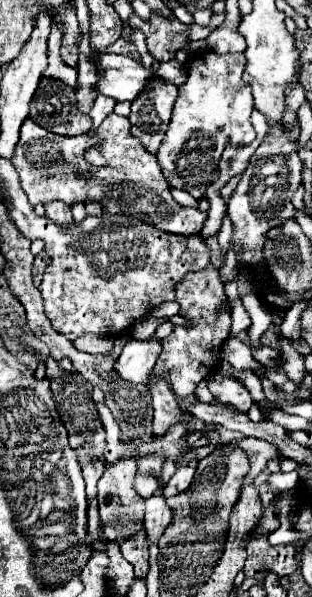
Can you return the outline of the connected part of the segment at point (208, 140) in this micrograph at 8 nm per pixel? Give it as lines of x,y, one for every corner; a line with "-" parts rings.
209,50
187,64
187,80
179,88
169,128
157,152
161,172
171,188
185,190
193,198
205,196
209,184
217,180
217,168
225,146
245,146
255,140
257,134
249,120
253,94
249,84
241,78
243,68
245,56
241,52
217,54

